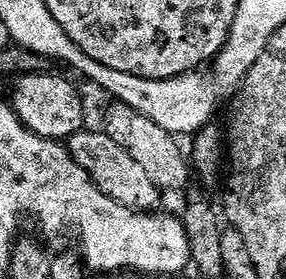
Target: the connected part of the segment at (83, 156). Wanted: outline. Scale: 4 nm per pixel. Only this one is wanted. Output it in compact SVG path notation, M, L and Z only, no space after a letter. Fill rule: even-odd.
M84 129L73 134L67 140L68 156L75 164L83 170L83 173L93 180L94 184L106 196L117 201L123 207L140 213L151 213L158 210L162 192L153 185L148 173L142 168L117 141L113 140L106 131L90 131Z

